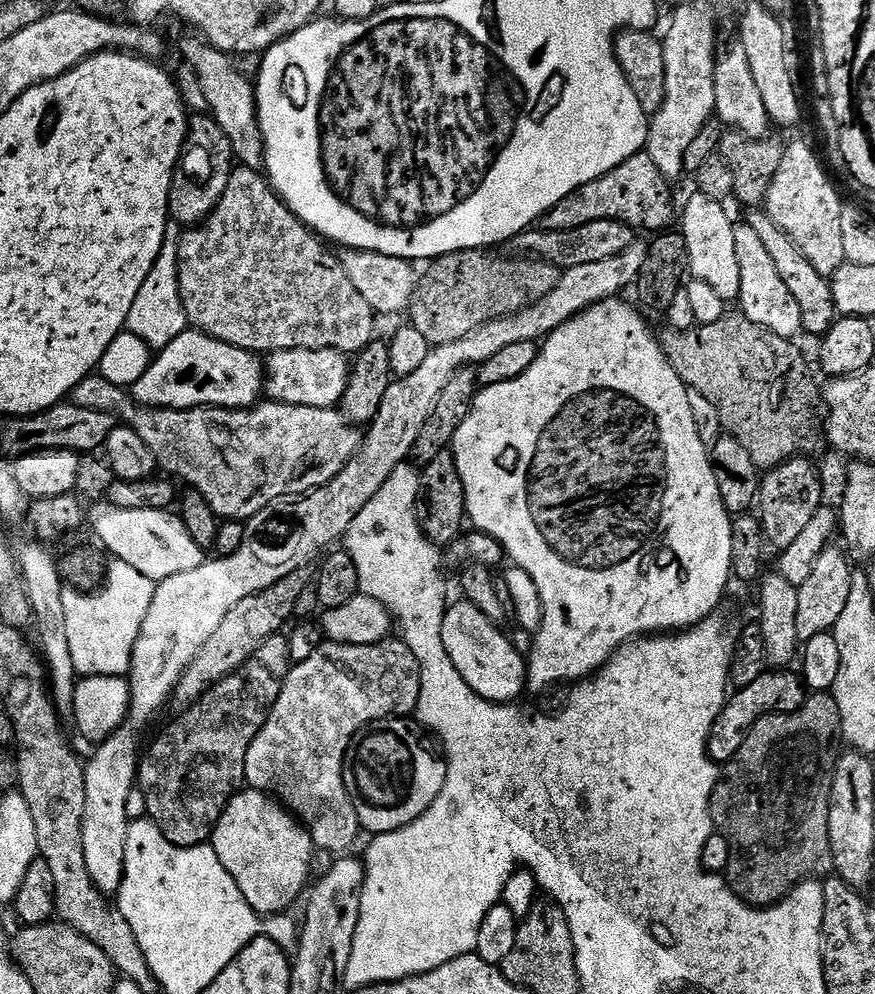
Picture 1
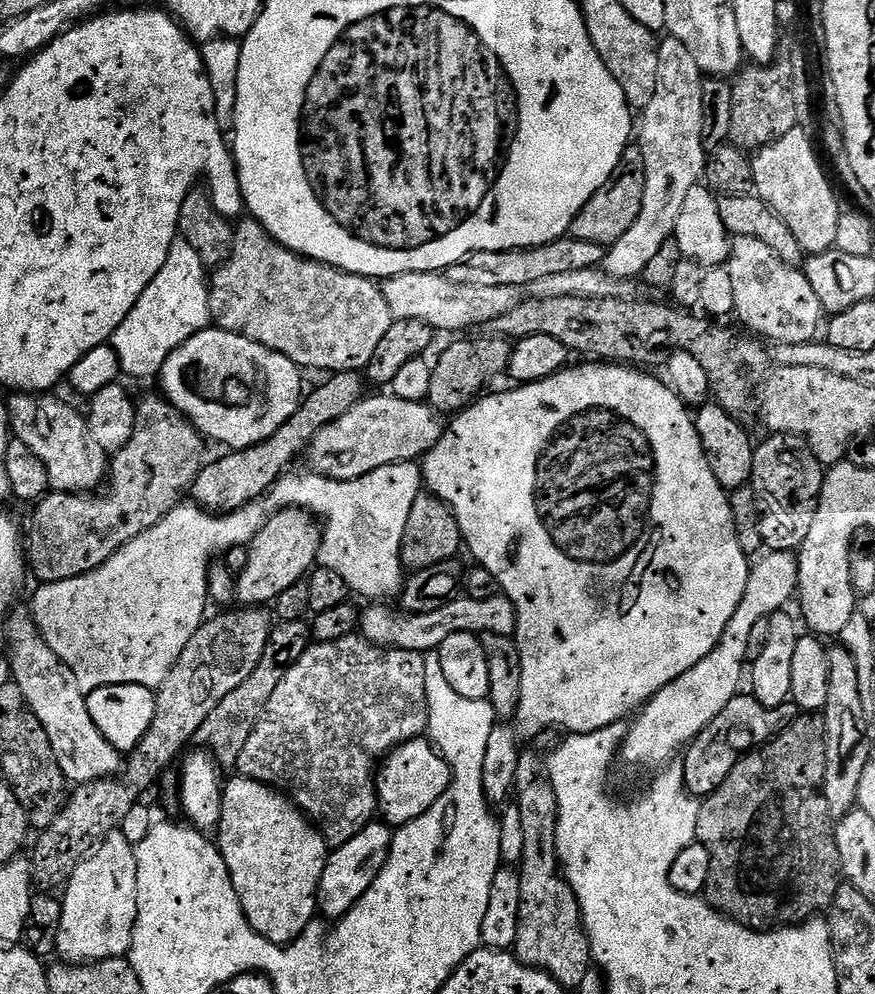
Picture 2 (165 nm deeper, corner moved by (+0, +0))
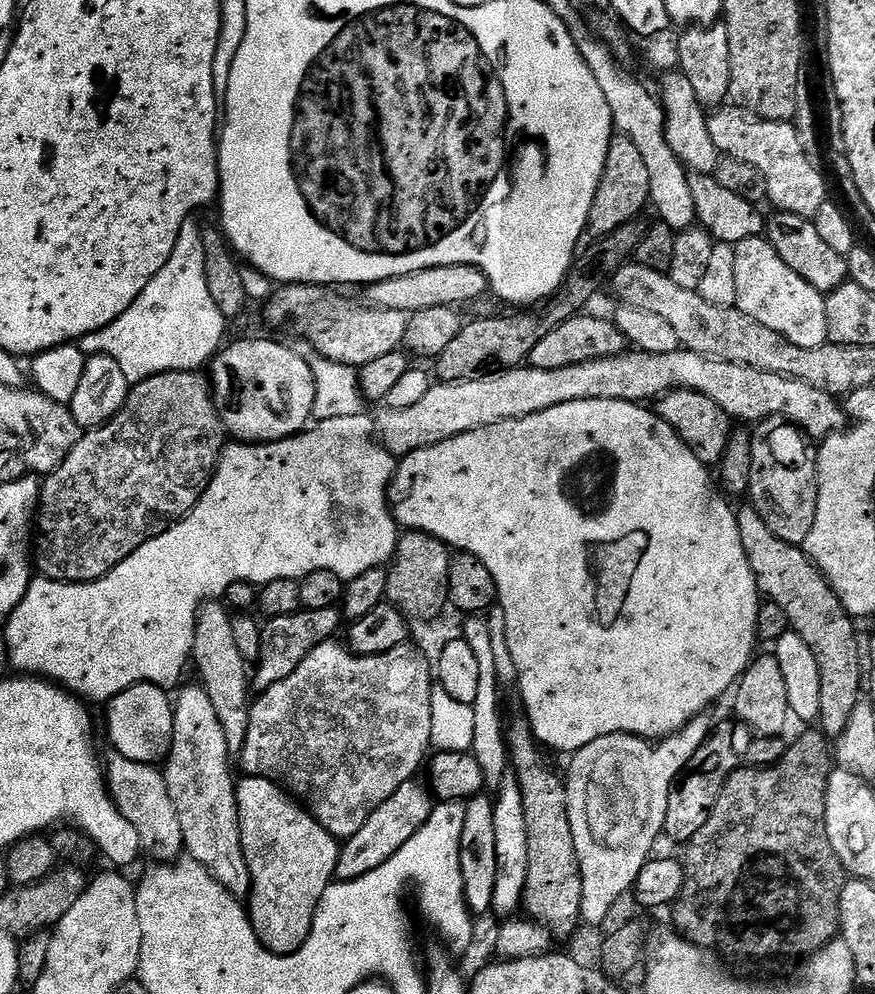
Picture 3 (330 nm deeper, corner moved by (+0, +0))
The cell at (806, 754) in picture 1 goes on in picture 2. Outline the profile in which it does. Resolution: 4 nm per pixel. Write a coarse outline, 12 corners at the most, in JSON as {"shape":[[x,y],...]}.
{"shape":[[801,714],[703,797],[703,895],[747,928],[842,883],[826,722]]}

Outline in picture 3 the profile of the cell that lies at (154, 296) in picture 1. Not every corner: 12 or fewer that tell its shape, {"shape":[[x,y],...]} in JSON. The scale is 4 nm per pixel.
{"shape":[[184,221],[130,310],[84,336],[130,382],[203,369],[226,317]]}

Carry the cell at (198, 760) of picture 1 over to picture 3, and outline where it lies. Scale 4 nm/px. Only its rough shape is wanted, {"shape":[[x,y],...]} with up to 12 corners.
{"shape":[[339,607],[274,617],[260,629],[250,684],[270,690],[342,625]]}

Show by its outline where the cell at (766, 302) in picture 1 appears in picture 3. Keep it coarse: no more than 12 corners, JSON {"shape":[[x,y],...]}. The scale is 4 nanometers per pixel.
{"shape":[[764,236],[734,245],[736,307],[794,346],[828,343],[825,293]]}

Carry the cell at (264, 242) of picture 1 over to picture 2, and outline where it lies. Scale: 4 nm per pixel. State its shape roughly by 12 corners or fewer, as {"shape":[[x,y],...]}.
{"shape":[[241,219],[215,327],[301,370],[363,373],[393,321],[375,279]]}

